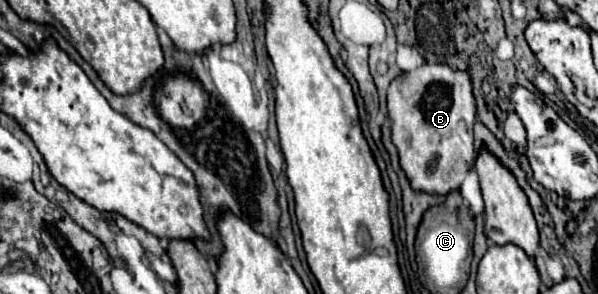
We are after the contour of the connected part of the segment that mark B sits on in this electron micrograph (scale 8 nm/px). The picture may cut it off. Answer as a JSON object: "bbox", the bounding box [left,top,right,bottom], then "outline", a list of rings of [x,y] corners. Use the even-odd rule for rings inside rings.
{"bbox":[387,65,475,195],"outline":[[[421,65],[413,71],[395,77],[387,89],[387,111],[391,119],[391,141],[399,151],[399,165],[409,179],[413,191],[429,195],[447,195],[457,191],[473,161],[473,121],[475,97],[467,71],[455,71],[447,65]]]}

